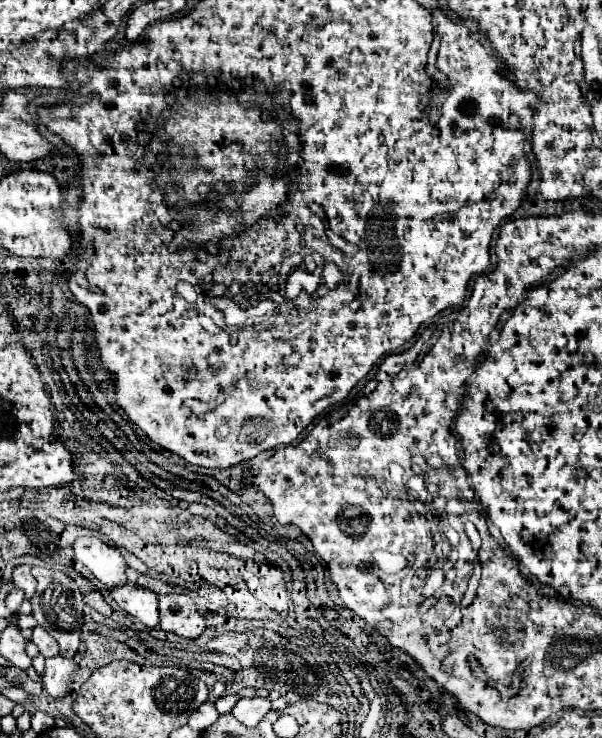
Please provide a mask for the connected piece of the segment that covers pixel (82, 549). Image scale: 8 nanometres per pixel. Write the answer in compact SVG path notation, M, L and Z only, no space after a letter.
M78 537L74 541L74 555L108 589L126 583L126 563L122 553L116 547L100 541L98 537Z

